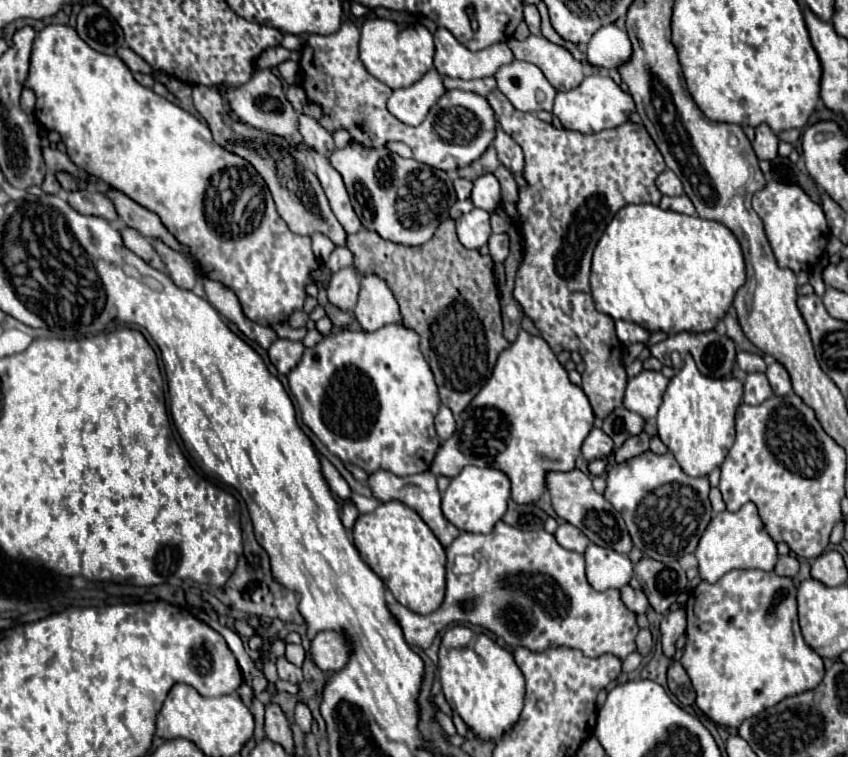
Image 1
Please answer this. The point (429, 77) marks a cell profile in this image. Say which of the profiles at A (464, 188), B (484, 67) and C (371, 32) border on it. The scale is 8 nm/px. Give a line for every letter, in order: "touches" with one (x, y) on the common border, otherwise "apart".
A: apart
B: touches (438, 72)
C: touches (415, 81)

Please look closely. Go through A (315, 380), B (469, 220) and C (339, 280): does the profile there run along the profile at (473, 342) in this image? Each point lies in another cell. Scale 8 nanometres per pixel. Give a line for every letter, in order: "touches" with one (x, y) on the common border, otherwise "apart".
A: touches (425, 360)
B: touches (459, 239)
C: touches (356, 271)

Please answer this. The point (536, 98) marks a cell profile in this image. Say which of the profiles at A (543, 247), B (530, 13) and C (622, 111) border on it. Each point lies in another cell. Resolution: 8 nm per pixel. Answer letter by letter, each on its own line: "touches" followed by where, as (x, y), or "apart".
A: touches (513, 104)
B: apart
C: touches (553, 101)

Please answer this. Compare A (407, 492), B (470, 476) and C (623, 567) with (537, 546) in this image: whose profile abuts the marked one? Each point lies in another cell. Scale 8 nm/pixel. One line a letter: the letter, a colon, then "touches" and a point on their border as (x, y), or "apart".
A: touches (453, 539)
B: touches (481, 533)
C: touches (589, 582)

